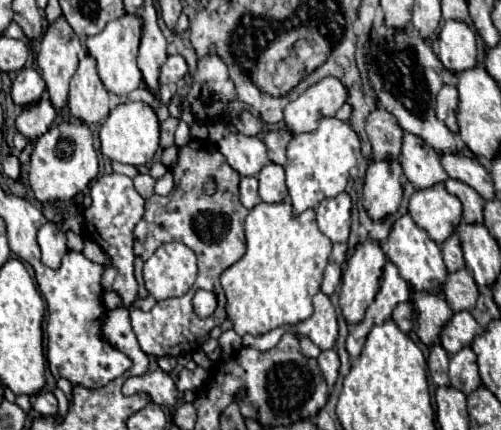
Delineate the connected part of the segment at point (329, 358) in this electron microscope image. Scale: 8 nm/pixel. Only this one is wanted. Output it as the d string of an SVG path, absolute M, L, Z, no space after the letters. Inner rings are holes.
M324 350L324 352L320 352L318 366L320 366L320 370L322 370L328 386L334 386L334 382L338 378L338 368L340 368L340 360L338 360L336 350Z

